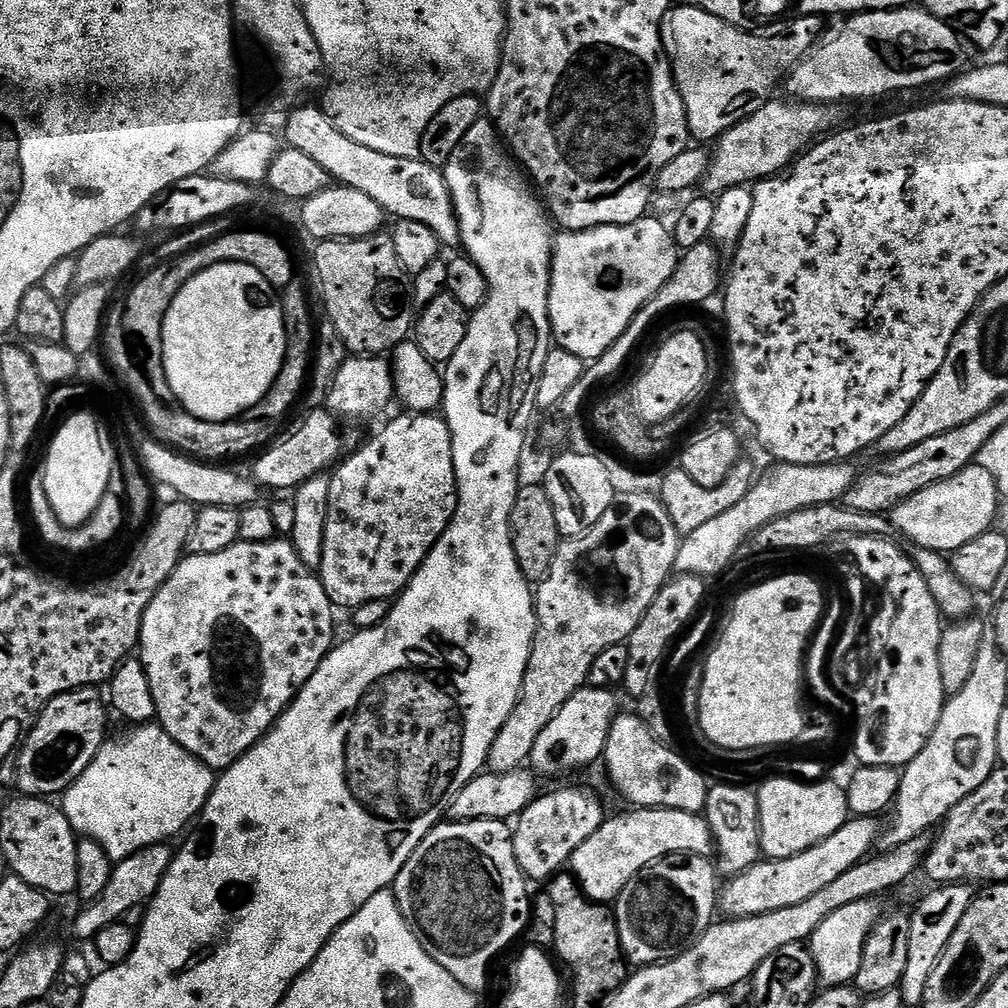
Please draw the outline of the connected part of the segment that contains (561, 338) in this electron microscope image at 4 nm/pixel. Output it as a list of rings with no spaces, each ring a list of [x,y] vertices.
[[[645,214],[641,220],[635,220],[629,224],[611,224],[610,226],[598,226],[597,228],[587,228],[581,232],[565,232],[561,231],[559,235],[552,241],[552,277],[550,278],[550,286],[548,287],[548,321],[552,327],[552,339],[555,347],[562,350],[570,350],[570,354],[578,354],[578,358],[582,358],[586,362],[591,362],[602,358],[602,354],[606,354],[606,350],[610,350],[610,346],[614,346],[614,342],[618,342],[618,338],[622,338],[622,334],[626,330],[626,326],[630,326],[630,322],[638,315],[643,304],[648,304],[654,298],[654,294],[658,294],[658,290],[662,290],[662,286],[666,286],[666,282],[674,274],[676,264],[681,258],[675,242],[672,240],[672,234],[667,223],[663,224],[655,215]]]

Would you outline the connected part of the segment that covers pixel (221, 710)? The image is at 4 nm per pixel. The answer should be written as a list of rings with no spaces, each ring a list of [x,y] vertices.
[[[277,538],[266,542],[238,542],[218,554],[185,555],[170,574],[168,581],[161,586],[158,594],[150,602],[140,627],[138,659],[143,662],[146,674],[150,678],[150,694],[154,694],[156,720],[160,727],[178,742],[194,758],[198,758],[206,767],[213,770],[228,768],[240,756],[245,756],[256,745],[269,728],[279,720],[285,708],[296,699],[304,683],[318,670],[323,660],[329,659],[333,651],[332,635],[336,632],[336,620],[332,617],[334,605],[322,586],[319,575],[306,567],[302,558],[294,550],[291,539]]]

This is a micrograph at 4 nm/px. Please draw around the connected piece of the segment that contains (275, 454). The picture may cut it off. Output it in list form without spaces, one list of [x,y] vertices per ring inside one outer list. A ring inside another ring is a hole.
[[[327,407],[313,408],[307,414],[309,416],[297,426],[296,432],[290,433],[281,444],[276,442],[265,447],[255,457],[256,465],[250,471],[250,476],[261,489],[295,490],[310,478],[327,473],[345,455],[344,436],[340,433],[341,421],[333,416]]]

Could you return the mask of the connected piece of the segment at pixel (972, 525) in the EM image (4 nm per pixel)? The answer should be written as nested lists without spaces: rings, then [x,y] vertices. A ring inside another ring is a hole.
[[[973,462],[954,474],[954,478],[926,486],[926,490],[918,490],[918,494],[906,498],[892,509],[890,524],[909,540],[909,545],[951,554],[958,550],[958,546],[974,542],[978,534],[991,529],[994,514],[1001,503],[1002,497],[996,491],[994,478],[990,478],[979,463]]]

